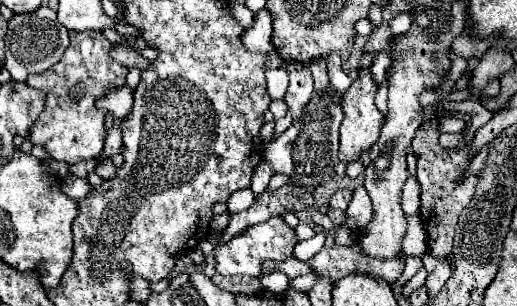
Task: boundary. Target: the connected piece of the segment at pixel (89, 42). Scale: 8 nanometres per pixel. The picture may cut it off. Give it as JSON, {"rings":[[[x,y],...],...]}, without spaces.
{"rings":[[[70,32],[70,46],[64,52],[62,60],[54,64],[48,72],[28,78],[30,86],[46,90],[46,108],[40,114],[40,120],[36,120],[36,124],[30,128],[30,138],[34,144],[42,144],[54,160],[76,164],[80,160],[92,160],[102,152],[106,136],[104,112],[96,108],[96,100],[100,100],[100,96],[104,96],[108,88],[116,88],[116,84],[126,84],[128,74],[128,70],[122,64],[116,64],[116,60],[112,60],[112,48],[114,44],[102,32]]]}

